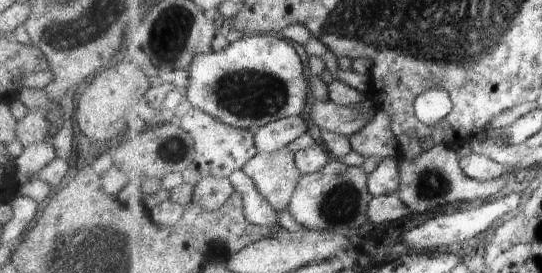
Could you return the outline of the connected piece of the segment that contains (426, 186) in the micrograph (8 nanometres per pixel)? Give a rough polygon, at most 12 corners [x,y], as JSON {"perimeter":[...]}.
{"perimeter":[[437,144],[401,156],[398,194],[415,213],[491,199],[507,175],[469,177],[457,151]]}

